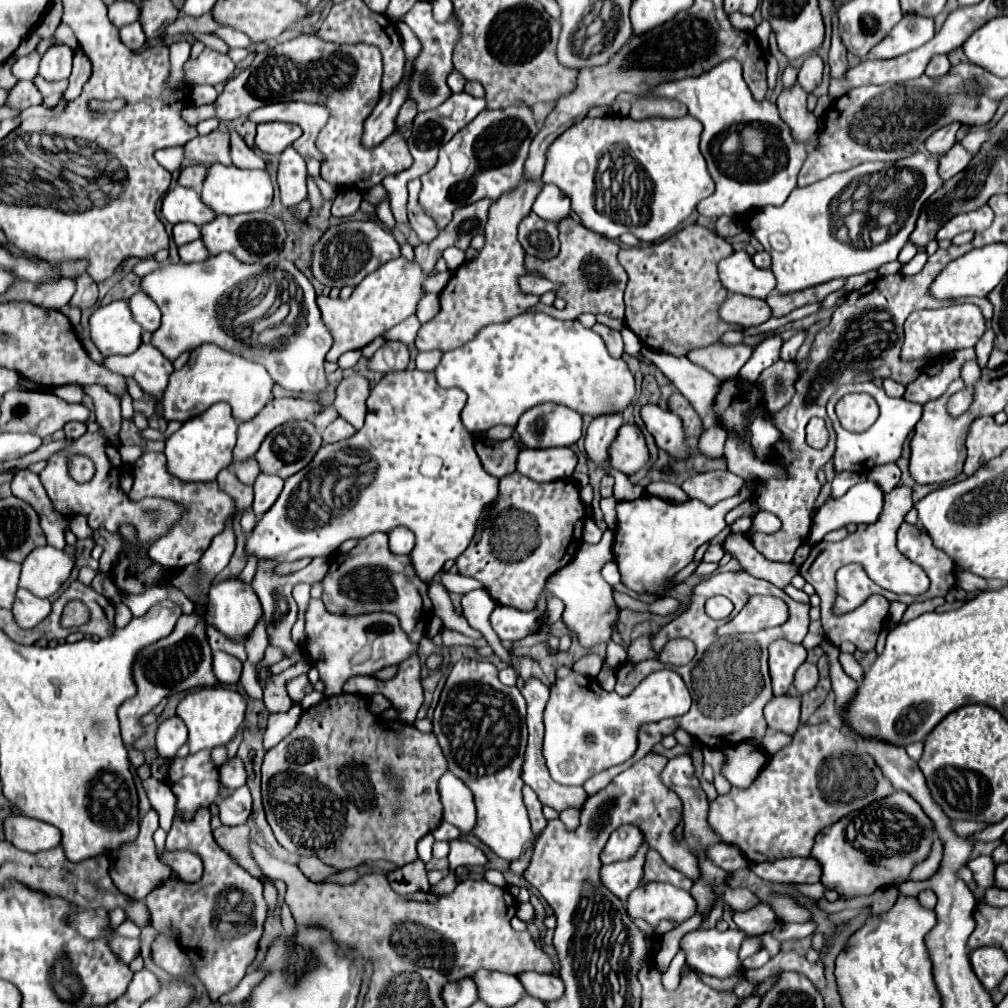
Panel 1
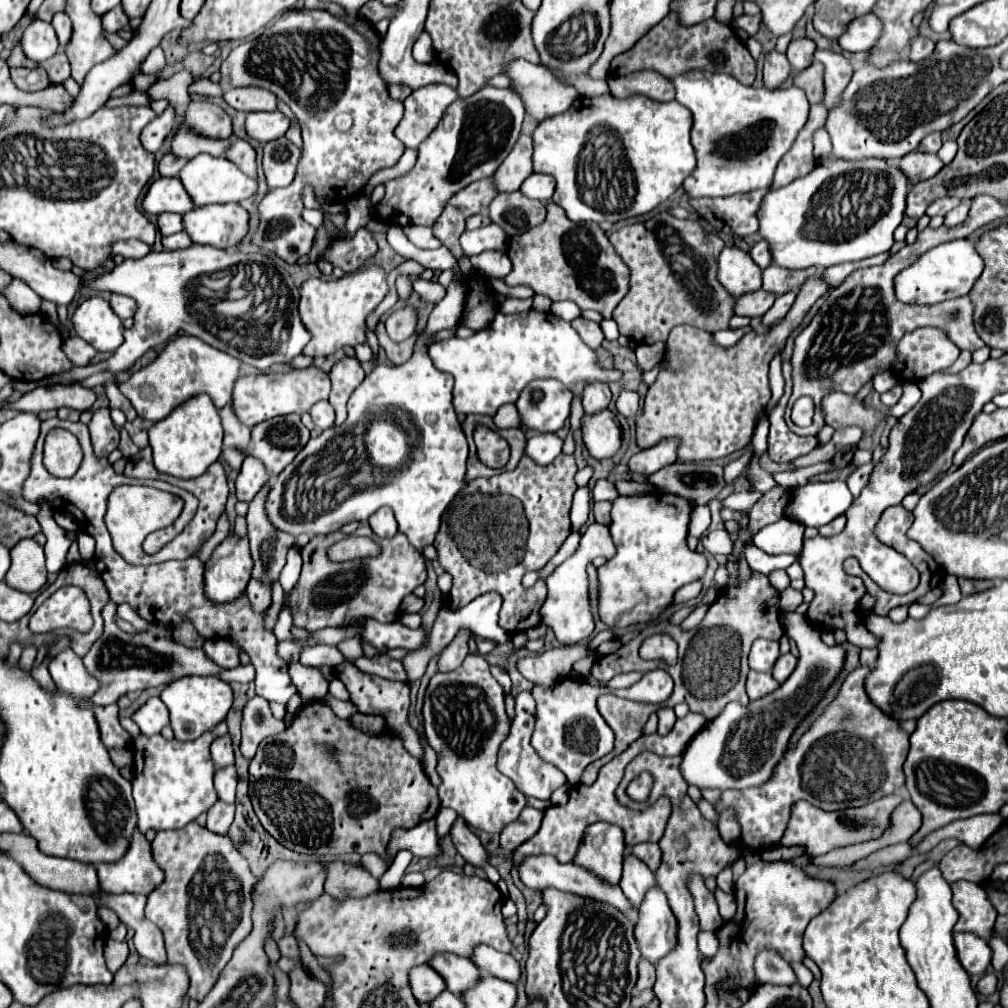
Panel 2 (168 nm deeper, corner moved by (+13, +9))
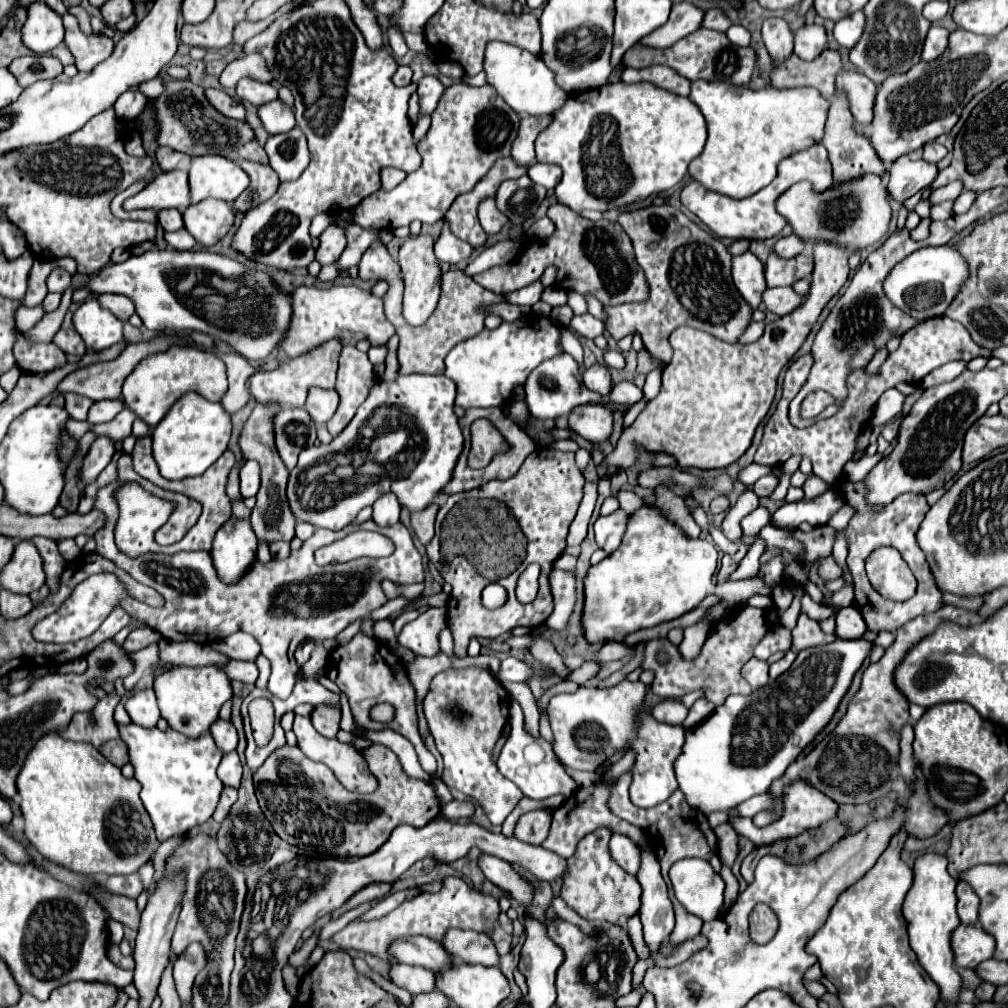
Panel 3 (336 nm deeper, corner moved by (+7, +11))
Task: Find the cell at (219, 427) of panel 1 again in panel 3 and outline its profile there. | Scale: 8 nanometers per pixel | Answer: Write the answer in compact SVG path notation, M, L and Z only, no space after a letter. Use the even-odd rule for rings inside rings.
M196 392L184 394L170 412L160 420L152 434L154 460L160 474L168 480L182 480L206 472L220 454L228 448L230 440L230 414L224 412L220 402L210 402Z

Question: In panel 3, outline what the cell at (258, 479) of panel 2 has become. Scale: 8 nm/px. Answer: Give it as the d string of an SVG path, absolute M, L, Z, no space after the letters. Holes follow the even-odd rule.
M246 460L246 464L240 468L242 498L256 496L258 488L260 488L260 464L256 464L256 460Z

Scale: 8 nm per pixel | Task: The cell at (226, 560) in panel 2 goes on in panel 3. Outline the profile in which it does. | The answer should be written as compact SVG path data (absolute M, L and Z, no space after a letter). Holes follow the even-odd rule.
M230 518L214 538L214 546L210 550L214 568L222 582L234 584L248 572L248 566L256 562L258 552L258 540L252 532L252 526L248 520Z

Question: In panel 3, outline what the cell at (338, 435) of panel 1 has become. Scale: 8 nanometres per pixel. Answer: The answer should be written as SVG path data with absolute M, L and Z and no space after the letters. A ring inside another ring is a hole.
M310 388L306 410L316 424L326 424L334 416L336 408L338 408L338 394L334 390Z

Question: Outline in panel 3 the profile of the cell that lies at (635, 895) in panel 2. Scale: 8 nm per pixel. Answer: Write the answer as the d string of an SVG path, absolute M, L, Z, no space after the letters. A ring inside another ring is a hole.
M612 834L610 840L610 852L612 858L632 876L636 876L636 872L640 870L640 848L622 834Z

